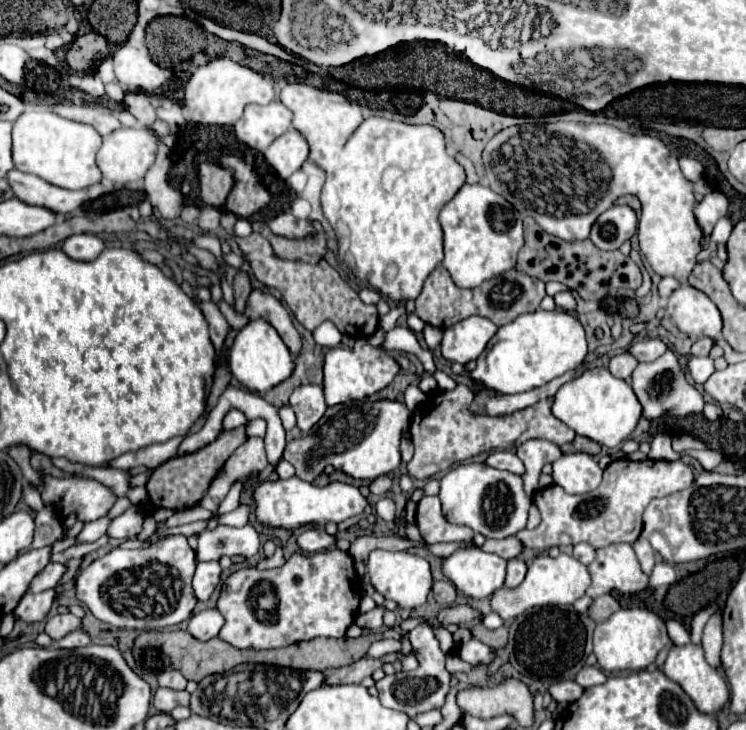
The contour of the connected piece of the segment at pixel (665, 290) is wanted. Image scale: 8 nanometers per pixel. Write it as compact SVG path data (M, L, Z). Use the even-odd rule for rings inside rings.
M666 276L666 278L662 278L662 280L660 280L660 284L658 284L658 292L660 292L660 296L668 298L668 296L678 288L678 286L680 286L680 282L678 282L676 278Z

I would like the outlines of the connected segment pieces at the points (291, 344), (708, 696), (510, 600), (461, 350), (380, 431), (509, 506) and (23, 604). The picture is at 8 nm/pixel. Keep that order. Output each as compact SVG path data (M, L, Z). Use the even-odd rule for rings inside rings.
M252 290L252 294L248 296L244 314L250 320L264 318L266 322L270 322L276 328L276 332L280 334L280 338L284 340L284 344L288 346L288 350L292 352L292 356L300 354L302 338L300 338L298 330L294 328L288 310L272 294L266 294L266 292L260 292L260 290Z
M688 642L688 644L684 644L684 646L672 646L670 652L668 652L668 658L666 658L666 662L664 662L662 672L664 672L670 680L678 682L678 684L684 688L684 692L694 700L694 704L696 704L696 708L698 708L700 712L716 714L716 712L728 702L728 696L730 696L730 694L728 694L728 686L726 686L724 678L720 676L720 672L714 670L714 668L706 662L702 644L692 644L692 642Z
M540 554L534 558L534 562L528 566L528 574L524 582L516 588L498 588L490 596L490 608L496 612L502 620L512 620L520 616L524 610L532 606L564 606L574 604L580 596L584 596L586 588L590 586L590 574L584 564L580 564L574 556L560 554L558 558L550 558L546 554Z
M470 316L444 330L444 338L440 344L442 356L458 364L476 360L480 352L484 352L486 344L496 334L496 330L498 328L488 318Z
M376 400L372 404L350 402L326 424L318 426L314 434L288 442L284 448L284 460L296 468L296 476L304 482L312 482L326 464L332 464L352 478L372 480L400 466L402 430L410 424L410 418L410 410L398 400Z
M476 462L460 464L444 474L438 496L448 522L470 526L474 532L480 532L486 538L506 538L526 528L528 510L532 504L530 496L524 492L520 476Z
M44 590L44 592L38 592L38 594L26 592L26 594L22 596L22 600L18 602L18 606L14 608L14 614L16 614L18 618L26 620L26 622L44 620L46 614L48 614L50 608L52 608L54 596L56 596L54 590Z

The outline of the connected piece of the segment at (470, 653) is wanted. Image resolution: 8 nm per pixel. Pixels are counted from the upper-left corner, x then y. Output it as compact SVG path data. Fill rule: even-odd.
M472 638L470 642L466 642L462 648L460 648L460 658L466 660L468 664L472 666L478 666L478 664L490 664L494 658L498 658L498 650L490 648L488 644Z

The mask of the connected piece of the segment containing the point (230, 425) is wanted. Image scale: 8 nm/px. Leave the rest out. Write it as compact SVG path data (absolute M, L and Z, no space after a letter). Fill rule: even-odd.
M230 410L226 416L224 416L223 420L223 429L231 430L240 426L240 424L244 424L244 422L248 422L246 420L246 416L244 416L244 412L240 412L240 410Z

